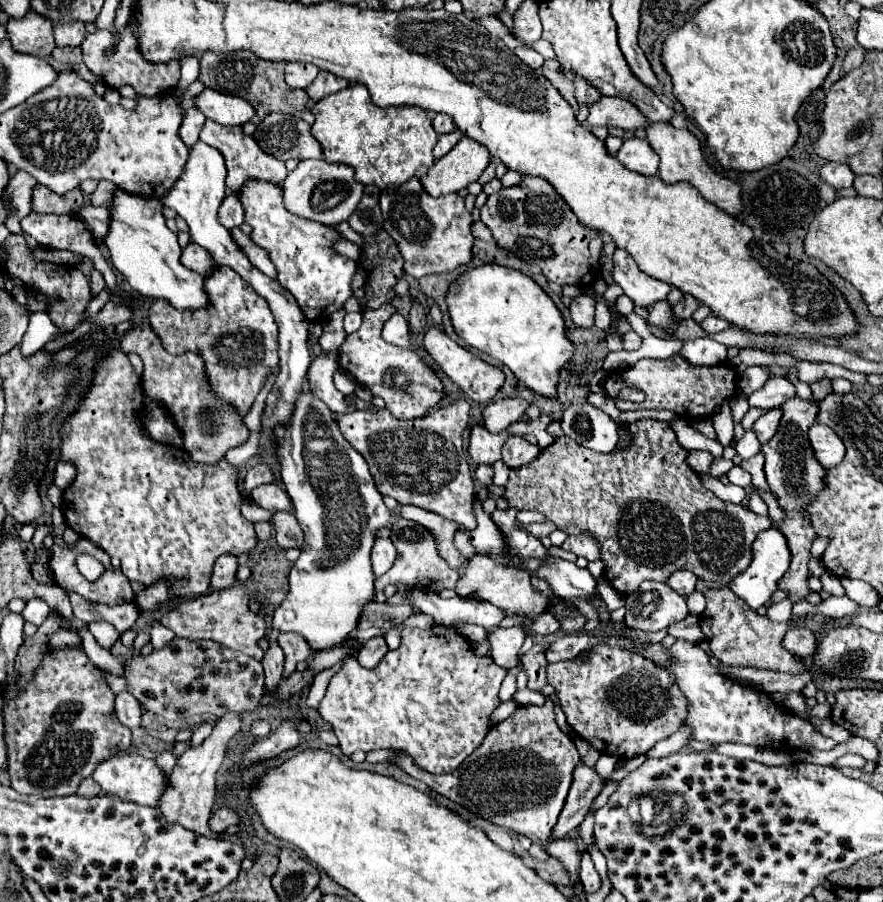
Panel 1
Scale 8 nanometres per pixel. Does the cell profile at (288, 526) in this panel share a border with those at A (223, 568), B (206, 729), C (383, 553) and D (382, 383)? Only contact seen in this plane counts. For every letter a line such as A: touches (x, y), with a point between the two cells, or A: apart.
A: apart
B: apart
C: apart
D: apart

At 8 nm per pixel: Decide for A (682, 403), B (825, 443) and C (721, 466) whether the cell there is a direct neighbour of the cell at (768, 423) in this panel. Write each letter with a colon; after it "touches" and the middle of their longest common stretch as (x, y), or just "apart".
A: apart
B: apart
C: apart

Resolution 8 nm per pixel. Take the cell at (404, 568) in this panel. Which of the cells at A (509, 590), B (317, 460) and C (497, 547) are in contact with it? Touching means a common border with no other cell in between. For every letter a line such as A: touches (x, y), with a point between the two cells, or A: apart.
A: touches (460, 577)
B: touches (374, 584)
C: apart

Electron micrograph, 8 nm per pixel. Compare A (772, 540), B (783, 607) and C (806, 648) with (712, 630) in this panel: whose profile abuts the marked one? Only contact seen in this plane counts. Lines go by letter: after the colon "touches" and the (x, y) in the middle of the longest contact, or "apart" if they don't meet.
A: touches (742, 598)
B: touches (777, 622)
C: touches (785, 646)

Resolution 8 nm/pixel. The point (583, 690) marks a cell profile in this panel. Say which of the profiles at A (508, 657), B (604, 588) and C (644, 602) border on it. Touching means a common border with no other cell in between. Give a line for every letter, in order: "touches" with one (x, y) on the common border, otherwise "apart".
A: apart
B: apart
C: apart

